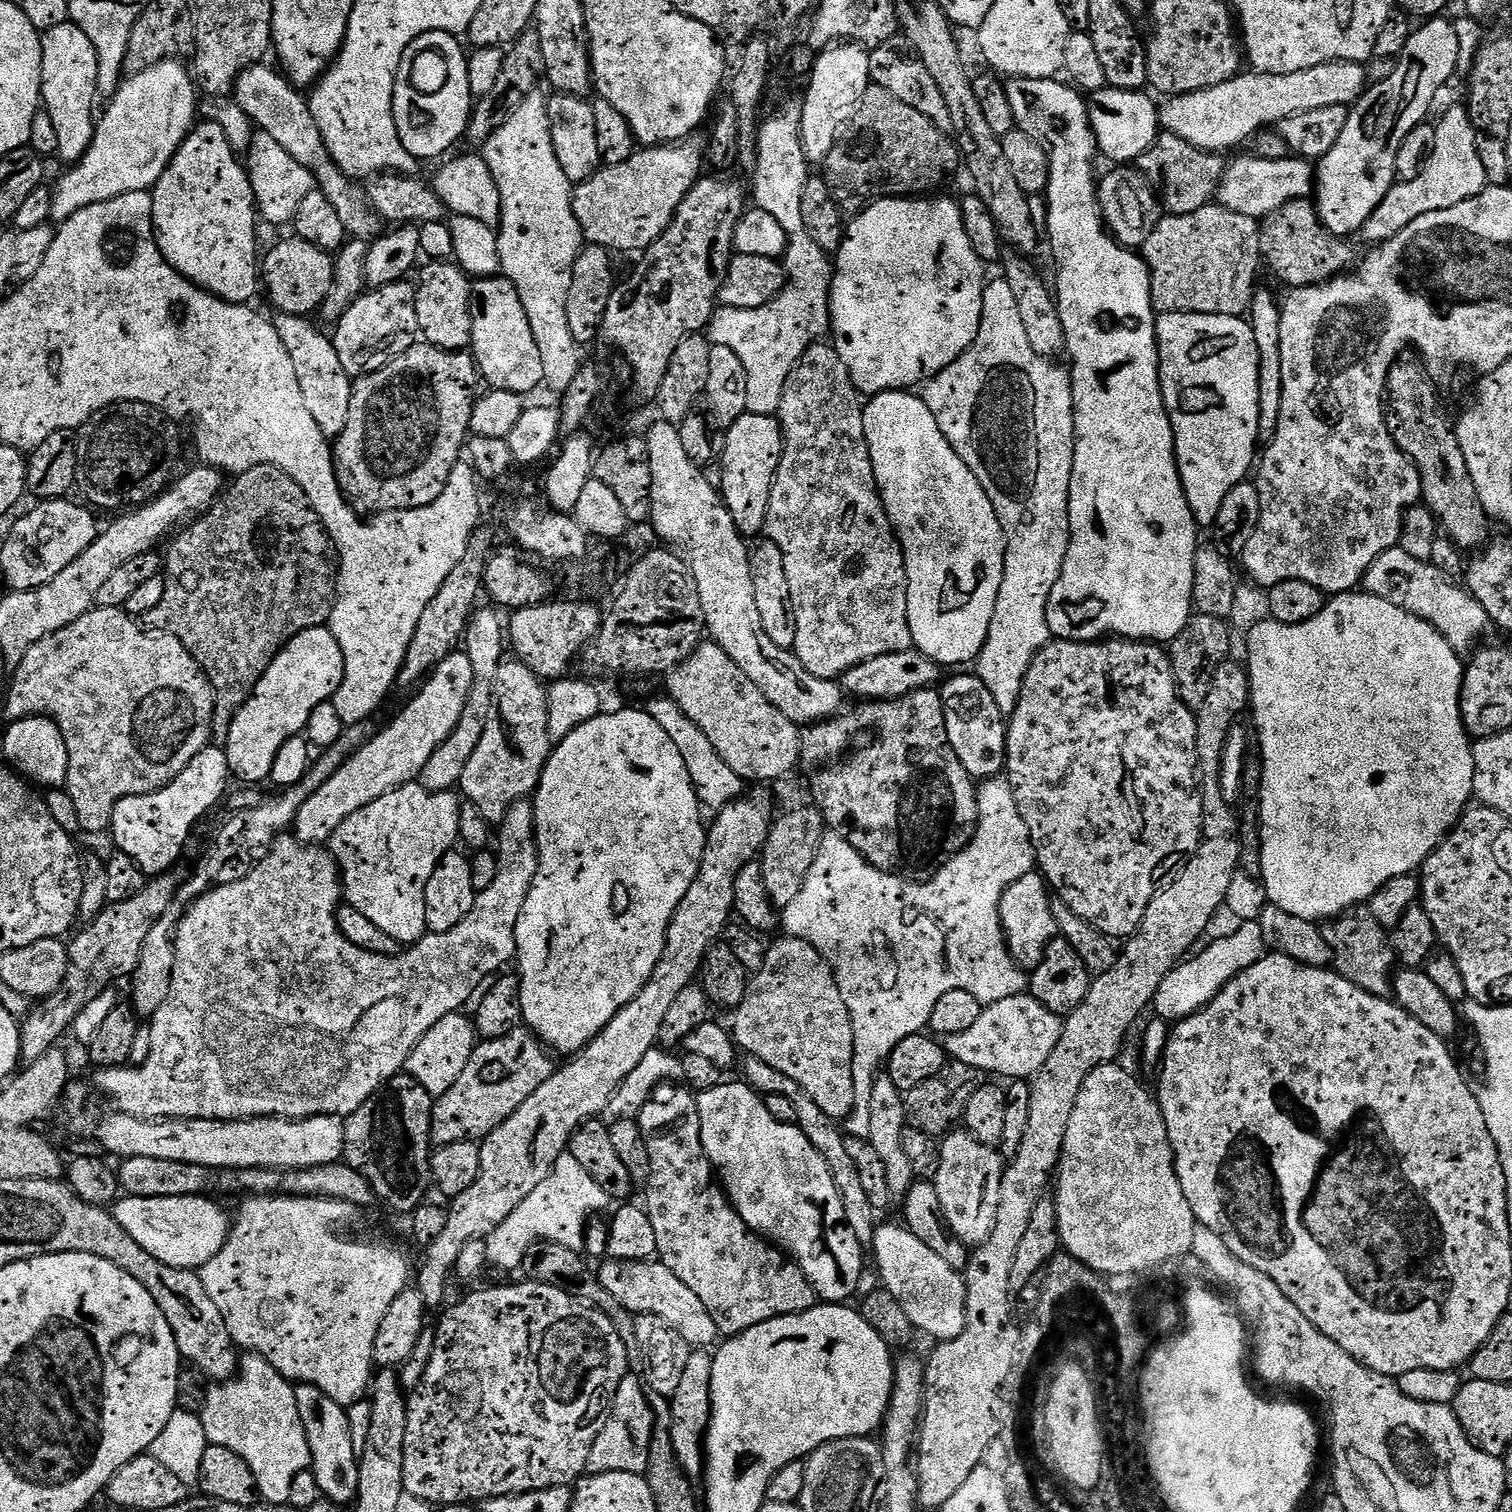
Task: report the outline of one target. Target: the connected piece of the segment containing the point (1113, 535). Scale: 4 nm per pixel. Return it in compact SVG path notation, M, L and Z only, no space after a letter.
M1012 78L1004 85L1006 94L1010 98L1010 110L1014 110L1014 118L1016 119L1016 128L1021 132L1030 134L1030 138L1034 138L1034 142L1038 142L1038 146L1042 146L1042 150L1046 150L1048 155L1048 165L1050 166L1050 178L1046 189L1046 197L1048 196L1048 232L1046 228L1046 240L1052 243L1052 256L1056 259L1056 284L1054 283L1054 295L1056 297L1056 305L1058 306L1058 314L1062 318L1062 326L1066 330L1066 349L1067 359L1072 359L1070 363L1070 371L1072 374L1072 409L1074 410L1074 430L1076 431L1076 449L1074 450L1074 462L1072 463L1072 477L1070 478L1070 502L1068 503L1068 513L1070 514L1070 542L1068 543L1068 553L1066 554L1066 562L1062 566L1062 574L1058 578L1058 582L1054 582L1054 590L1050 590L1050 598L1046 602L1046 622L1050 626L1053 637L1057 640L1102 640L1105 638L1123 638L1125 640L1142 640L1145 642L1171 642L1175 636L1187 626L1189 620L1194 615L1194 605L1192 602L1192 591L1194 590L1194 558L1198 541L1196 541L1196 532L1198 533L1198 525L1194 514L1190 510L1190 506L1186 502L1186 494L1182 490L1182 482L1180 481L1180 472L1176 469L1176 443L1174 442L1174 434L1172 433L1172 423L1166 414L1166 406L1162 398L1162 390L1160 389L1160 355L1156 349L1156 318L1157 313L1152 306L1152 279L1148 274L1148 265L1144 263L1143 255L1137 254L1131 248L1121 248L1116 243L1112 233L1104 227L1104 217L1100 214L1100 201L1096 198L1096 189L1098 187L1097 173L1092 173L1092 159L1097 159L1098 149L1096 147L1096 135L1092 132L1090 126L1090 118L1088 117L1088 105L1085 97L1071 83L1063 82L1059 84L1059 79L1050 80L1022 80Z

